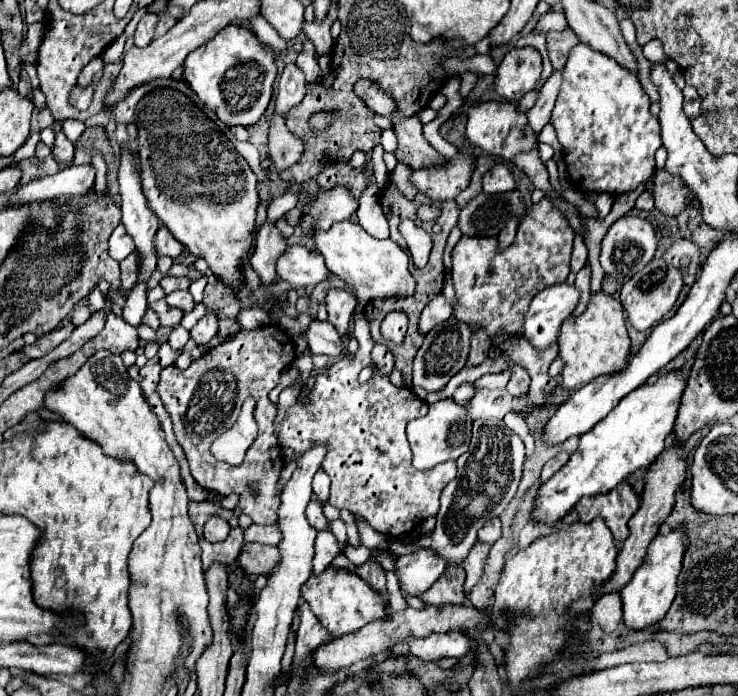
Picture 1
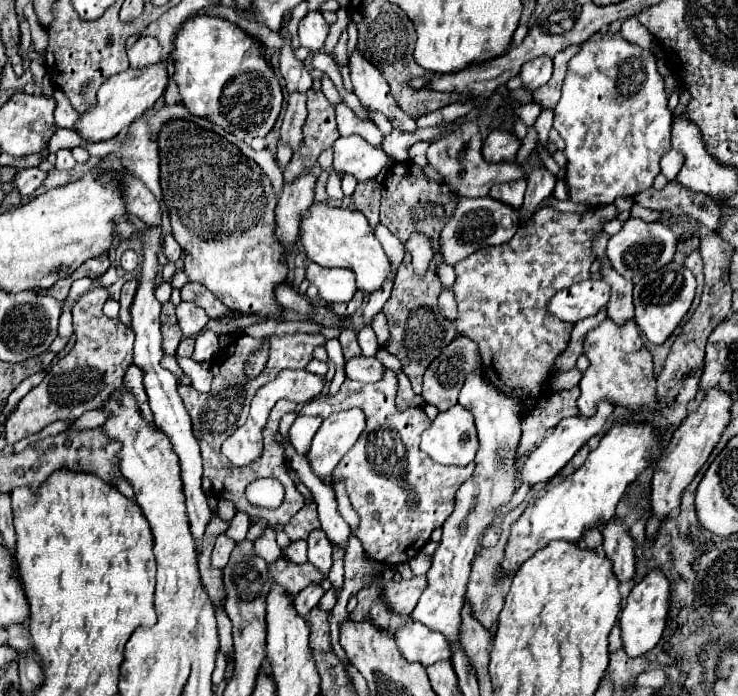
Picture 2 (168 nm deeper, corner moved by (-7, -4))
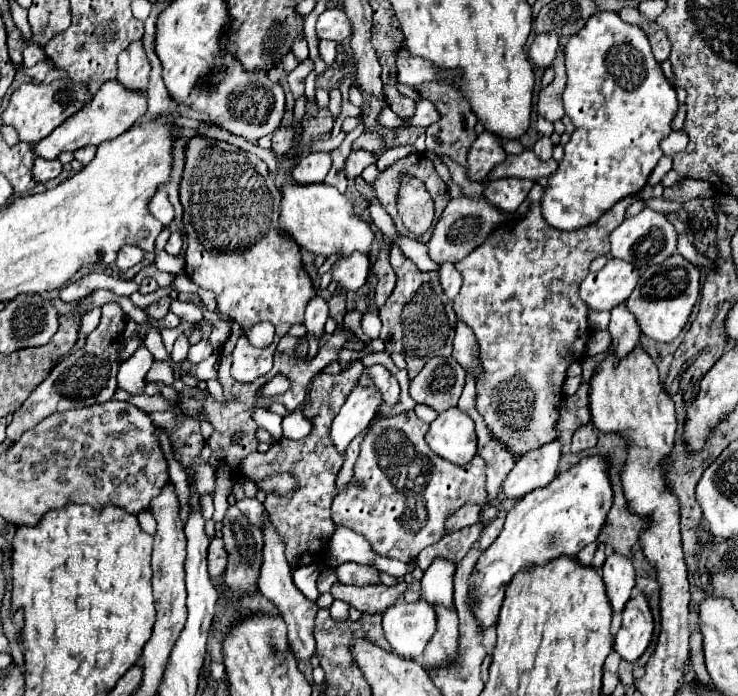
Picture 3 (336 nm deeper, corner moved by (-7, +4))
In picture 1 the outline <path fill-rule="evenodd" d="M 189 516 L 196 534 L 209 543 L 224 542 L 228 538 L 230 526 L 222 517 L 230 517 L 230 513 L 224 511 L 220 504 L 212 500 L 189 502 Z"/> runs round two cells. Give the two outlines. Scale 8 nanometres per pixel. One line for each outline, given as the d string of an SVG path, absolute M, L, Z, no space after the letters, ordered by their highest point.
M212 500L202 502L189 502L190 520L192 520L196 534L199 537L203 537L205 523L213 515L219 517L230 517L228 510L224 511L220 504L214 503Z
M213 515L205 523L203 539L209 543L224 542L228 538L230 526L226 519Z

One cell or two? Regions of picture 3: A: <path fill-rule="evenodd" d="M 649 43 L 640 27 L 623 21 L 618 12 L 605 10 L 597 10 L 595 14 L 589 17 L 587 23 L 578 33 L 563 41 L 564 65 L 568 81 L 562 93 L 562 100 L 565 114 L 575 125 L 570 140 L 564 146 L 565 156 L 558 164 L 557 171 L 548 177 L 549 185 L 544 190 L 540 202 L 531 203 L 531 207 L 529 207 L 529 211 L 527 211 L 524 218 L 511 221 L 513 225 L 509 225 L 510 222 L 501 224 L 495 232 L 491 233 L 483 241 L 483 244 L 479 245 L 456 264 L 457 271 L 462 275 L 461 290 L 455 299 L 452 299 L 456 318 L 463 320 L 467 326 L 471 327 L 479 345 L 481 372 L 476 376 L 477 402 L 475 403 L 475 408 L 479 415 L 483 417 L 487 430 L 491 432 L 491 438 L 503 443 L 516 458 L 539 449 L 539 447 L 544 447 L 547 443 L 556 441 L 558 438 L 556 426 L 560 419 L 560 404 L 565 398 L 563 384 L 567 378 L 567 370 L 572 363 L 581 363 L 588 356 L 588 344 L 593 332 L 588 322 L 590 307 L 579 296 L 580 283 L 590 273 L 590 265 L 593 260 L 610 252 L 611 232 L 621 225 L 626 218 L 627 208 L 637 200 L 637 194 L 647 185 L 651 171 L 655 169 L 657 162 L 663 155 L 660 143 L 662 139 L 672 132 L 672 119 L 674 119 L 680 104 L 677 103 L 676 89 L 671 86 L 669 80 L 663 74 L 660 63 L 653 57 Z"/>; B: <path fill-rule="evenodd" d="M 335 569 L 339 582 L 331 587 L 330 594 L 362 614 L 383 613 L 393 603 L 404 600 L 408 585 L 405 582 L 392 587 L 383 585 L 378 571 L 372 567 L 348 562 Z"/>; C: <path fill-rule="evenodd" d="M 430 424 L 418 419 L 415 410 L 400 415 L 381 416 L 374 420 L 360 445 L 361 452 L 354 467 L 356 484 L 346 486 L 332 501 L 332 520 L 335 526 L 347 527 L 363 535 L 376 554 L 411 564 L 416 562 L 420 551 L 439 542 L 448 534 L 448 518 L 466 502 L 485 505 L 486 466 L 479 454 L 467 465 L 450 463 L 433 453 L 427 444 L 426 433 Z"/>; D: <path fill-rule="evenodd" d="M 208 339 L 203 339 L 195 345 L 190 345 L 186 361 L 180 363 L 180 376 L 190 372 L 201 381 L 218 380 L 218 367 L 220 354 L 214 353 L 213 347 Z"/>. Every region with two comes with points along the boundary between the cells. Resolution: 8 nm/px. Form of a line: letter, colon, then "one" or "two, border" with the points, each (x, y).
A: two, border (635, 196), (621, 198), (596, 221), (575, 230), (550, 226), (542, 218), (540, 202)
B: two, border (339, 582), (355, 584), (357, 586), (380, 583)
C: one
D: two, border (213, 351), (201, 362), (193, 363), (187, 360)

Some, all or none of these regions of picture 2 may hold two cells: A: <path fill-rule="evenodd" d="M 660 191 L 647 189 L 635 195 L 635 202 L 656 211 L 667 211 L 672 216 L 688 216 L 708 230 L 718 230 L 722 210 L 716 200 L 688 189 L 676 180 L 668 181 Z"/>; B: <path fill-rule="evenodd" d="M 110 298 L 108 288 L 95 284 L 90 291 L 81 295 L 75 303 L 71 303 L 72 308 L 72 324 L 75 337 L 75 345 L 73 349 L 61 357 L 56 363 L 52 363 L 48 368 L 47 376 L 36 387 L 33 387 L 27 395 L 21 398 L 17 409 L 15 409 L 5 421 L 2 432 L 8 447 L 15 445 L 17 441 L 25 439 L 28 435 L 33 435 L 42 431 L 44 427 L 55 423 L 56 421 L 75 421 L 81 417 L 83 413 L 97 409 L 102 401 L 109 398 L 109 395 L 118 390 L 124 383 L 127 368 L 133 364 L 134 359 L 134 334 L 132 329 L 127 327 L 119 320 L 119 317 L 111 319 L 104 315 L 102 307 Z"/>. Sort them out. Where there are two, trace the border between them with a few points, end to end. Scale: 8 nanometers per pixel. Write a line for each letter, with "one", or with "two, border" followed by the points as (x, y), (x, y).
A: one
B: one

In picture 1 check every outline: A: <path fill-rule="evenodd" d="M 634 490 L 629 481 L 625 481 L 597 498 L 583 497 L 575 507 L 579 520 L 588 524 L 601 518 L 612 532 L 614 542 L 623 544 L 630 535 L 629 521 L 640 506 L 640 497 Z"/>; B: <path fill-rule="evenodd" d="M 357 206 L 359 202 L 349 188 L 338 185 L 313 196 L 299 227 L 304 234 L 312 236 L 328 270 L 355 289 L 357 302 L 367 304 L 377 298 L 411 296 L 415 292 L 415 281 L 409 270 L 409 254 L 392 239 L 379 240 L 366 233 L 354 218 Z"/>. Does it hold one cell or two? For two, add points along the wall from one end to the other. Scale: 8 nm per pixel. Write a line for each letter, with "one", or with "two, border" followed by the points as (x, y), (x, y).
A: one
B: two, border (353, 218), (345, 218), (334, 222), (326, 229), (316, 227), (310, 234)

